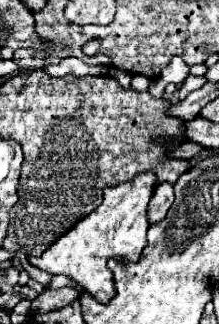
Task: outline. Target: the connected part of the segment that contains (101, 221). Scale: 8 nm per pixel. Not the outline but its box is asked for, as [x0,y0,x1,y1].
[28,173,156,303]

